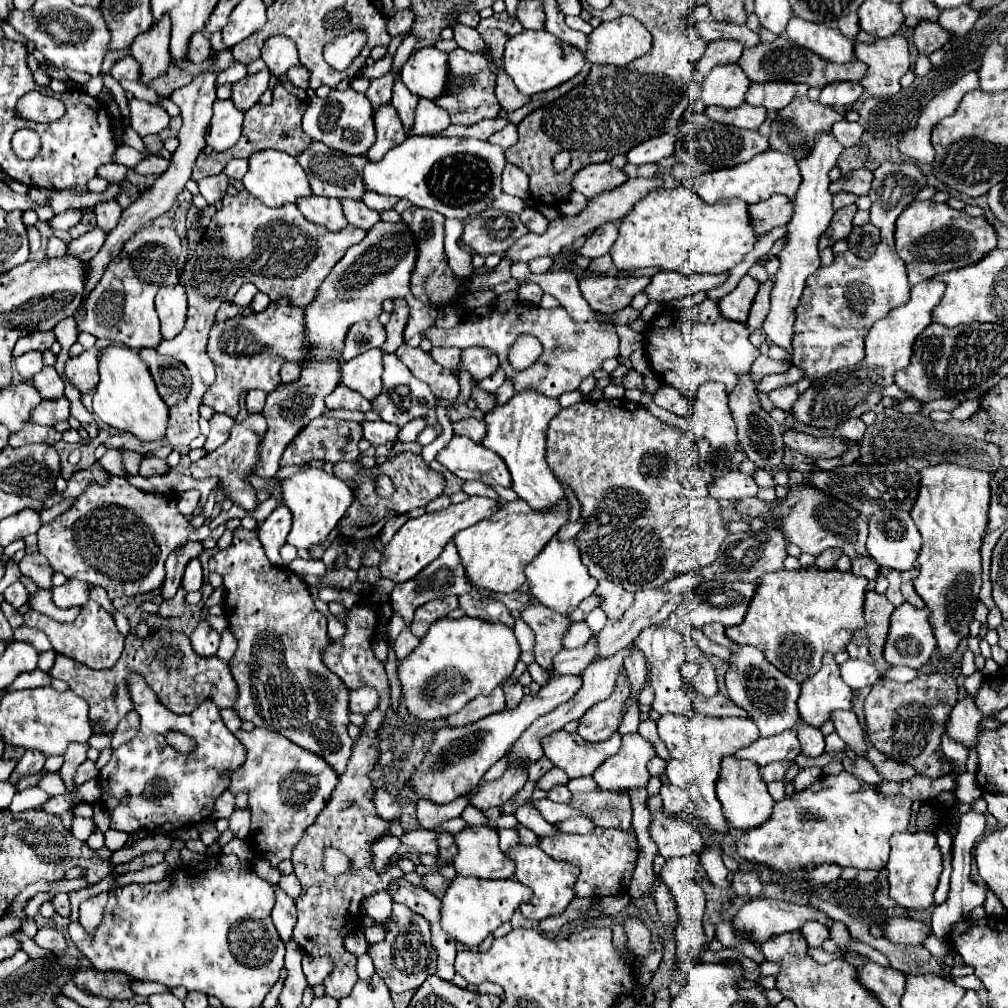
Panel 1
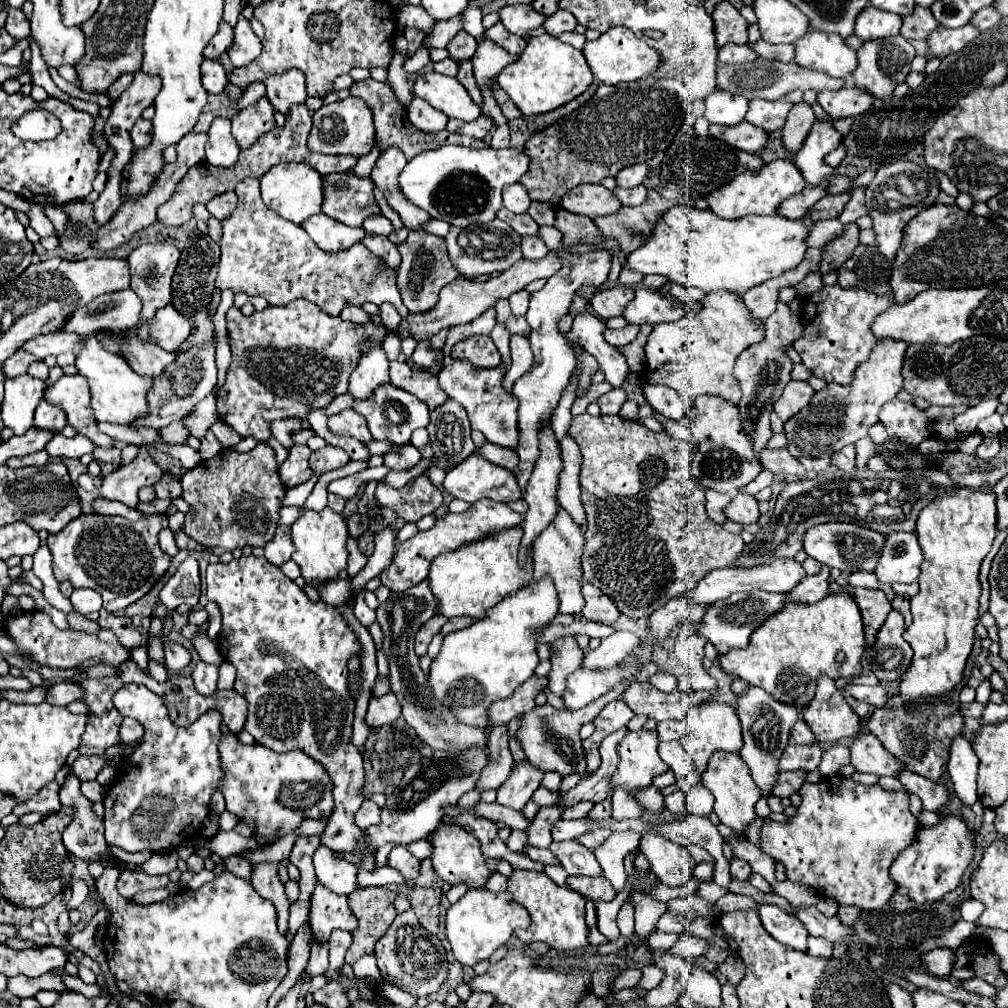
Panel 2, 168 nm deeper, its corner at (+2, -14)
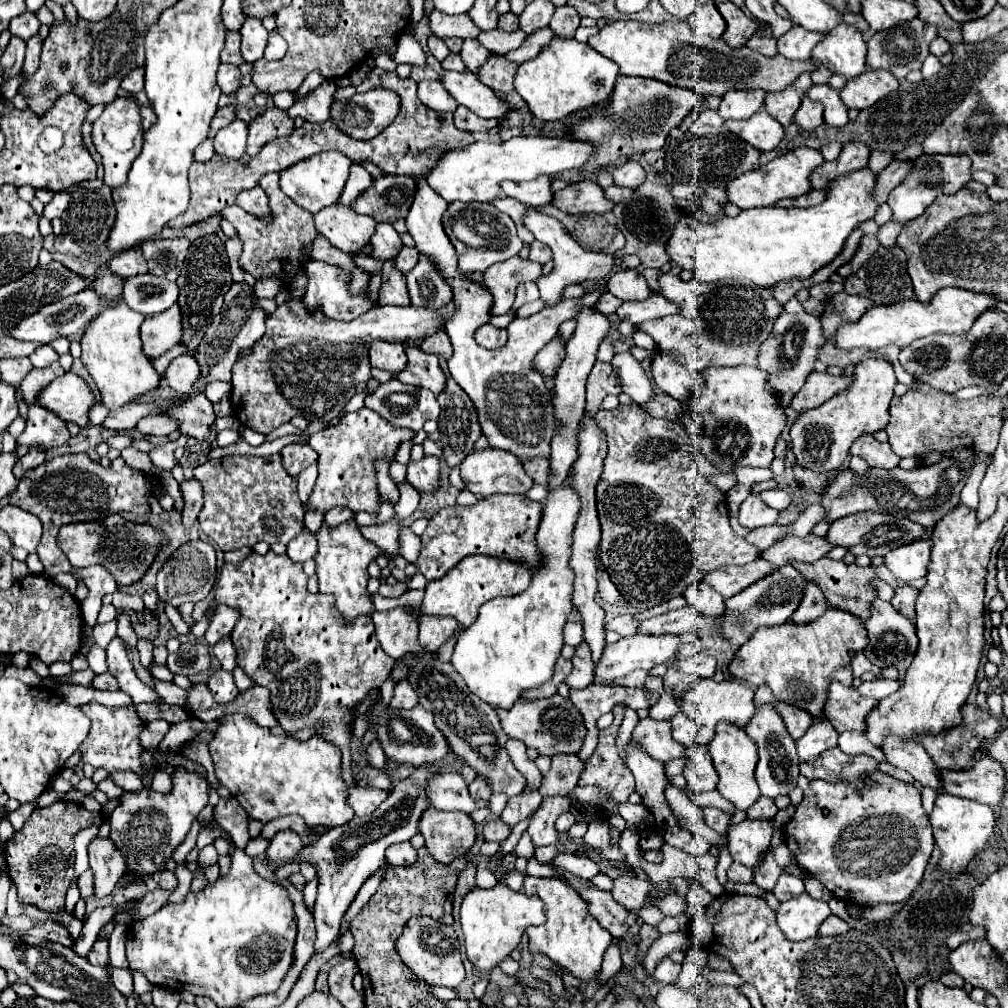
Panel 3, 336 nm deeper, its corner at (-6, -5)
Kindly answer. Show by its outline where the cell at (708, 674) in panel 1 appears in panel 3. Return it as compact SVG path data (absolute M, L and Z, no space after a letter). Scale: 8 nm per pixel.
M697 581L697 583L693 583L691 587L688 587L683 595L689 605L699 609L701 615L705 615L713 621L721 619L723 609L725 609L723 607L723 597L717 591L713 591L709 585Z

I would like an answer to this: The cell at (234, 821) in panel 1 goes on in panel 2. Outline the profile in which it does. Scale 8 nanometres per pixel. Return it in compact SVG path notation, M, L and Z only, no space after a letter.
M237 856L237 858L231 858L231 860L223 860L223 864L225 864L225 866L227 866L227 870L231 870L235 876L245 878L247 882L251 882L253 866L251 866L247 860L241 860L241 858Z

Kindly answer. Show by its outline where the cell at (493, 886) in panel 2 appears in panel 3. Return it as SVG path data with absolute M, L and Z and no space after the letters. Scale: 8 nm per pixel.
M482 856L477 866L476 883L478 887L489 889L497 885L497 879L493 873L487 869L489 856Z

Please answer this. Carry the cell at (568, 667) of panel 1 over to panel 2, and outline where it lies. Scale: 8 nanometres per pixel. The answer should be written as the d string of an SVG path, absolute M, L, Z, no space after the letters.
M615 632L609 638L605 638L597 650L589 650L585 654L583 666L585 668L611 668L617 662L621 662L625 656L629 656L641 644L643 640L635 636L633 632Z

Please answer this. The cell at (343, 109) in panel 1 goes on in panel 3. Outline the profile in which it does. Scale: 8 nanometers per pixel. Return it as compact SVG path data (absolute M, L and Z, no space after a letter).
M371 89L367 93L355 93L349 99L337 99L331 105L331 121L339 131L351 135L351 139L373 139L397 117L397 111L399 111L397 93L389 89Z

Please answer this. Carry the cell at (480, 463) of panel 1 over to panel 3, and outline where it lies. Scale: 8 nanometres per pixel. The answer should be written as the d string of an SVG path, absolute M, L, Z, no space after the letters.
M481 449L481 451L471 451L467 455L467 459L459 465L461 469L461 479L465 483L465 489L469 489L471 493L475 493L477 497L487 497L493 493L517 493L517 495L525 495L531 485L533 479L523 471L521 461L511 455L509 451L503 449Z

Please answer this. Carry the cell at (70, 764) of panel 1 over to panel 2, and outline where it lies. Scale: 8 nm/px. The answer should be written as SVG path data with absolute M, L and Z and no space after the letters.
M71 774L69 778L67 778L67 782L65 782L65 786L59 790L59 800L61 800L61 804L63 806L75 806L75 814L73 814L73 822L67 826L67 830L63 832L63 844L65 844L65 848L73 854L73 856L77 856L77 858L81 858L81 860L85 860L85 862L99 862L99 864L103 864L103 866L115 866L115 868L119 868L117 864L115 864L115 856L111 854L111 850L107 848L107 842L105 842L105 838L103 838L103 820L101 818L97 818L95 814L93 814L93 810L91 810L91 802L81 794L81 790L79 790L79 786L81 786L81 782L75 778L75 774Z

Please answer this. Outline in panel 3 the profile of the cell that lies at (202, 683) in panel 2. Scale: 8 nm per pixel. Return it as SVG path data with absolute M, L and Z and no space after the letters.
M217 669L217 671L209 677L207 687L211 689L211 693L213 693L213 697L215 697L217 703L229 703L229 701L233 701L233 699L237 697L237 693L239 693L237 685L233 683L233 675L231 675L229 671L225 671L225 669Z

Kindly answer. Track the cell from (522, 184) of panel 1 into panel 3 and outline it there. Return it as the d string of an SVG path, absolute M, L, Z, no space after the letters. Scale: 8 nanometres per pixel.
M543 175L543 177L539 177L539 179L521 181L521 183L503 181L503 183L501 183L501 191L503 191L507 197L517 199L519 203L525 203L525 205L529 205L529 207L539 207L539 205L551 203L551 199L553 199L549 185L551 185L551 179L549 179L547 175Z

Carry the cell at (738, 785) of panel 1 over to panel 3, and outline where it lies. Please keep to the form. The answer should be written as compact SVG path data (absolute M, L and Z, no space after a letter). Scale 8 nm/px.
M719 723L713 741L707 745L709 755L713 757L713 765L715 771L719 775L719 783L717 783L717 791L731 801L737 809L747 811L759 797L759 785L755 781L755 765L757 765L757 747L755 743L747 737L745 729L741 727L733 727L731 723Z

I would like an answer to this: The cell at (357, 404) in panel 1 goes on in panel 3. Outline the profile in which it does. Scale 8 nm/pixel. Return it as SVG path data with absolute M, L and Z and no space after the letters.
M367 407L347 413L341 417L341 421L335 427L327 427L327 431L321 431L317 435L311 435L309 445L319 453L317 467L317 483L309 497L309 507L319 509L331 509L331 507L349 507L351 511L377 511L379 507L379 493L377 493L377 481L375 481L375 469L373 459L385 457L393 461L393 455L397 447L403 441L413 439L411 429L395 427L383 417Z

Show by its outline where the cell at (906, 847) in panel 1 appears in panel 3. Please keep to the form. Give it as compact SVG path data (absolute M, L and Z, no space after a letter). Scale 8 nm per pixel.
M939 793L935 807L929 813L929 821L933 827L935 843L941 849L939 869L949 879L957 879L963 873L963 869L975 859L975 855L983 851L983 847L987 845L987 841L993 833L993 827L995 827L995 815L993 815L991 807L977 803L973 799L953 797L947 793Z

